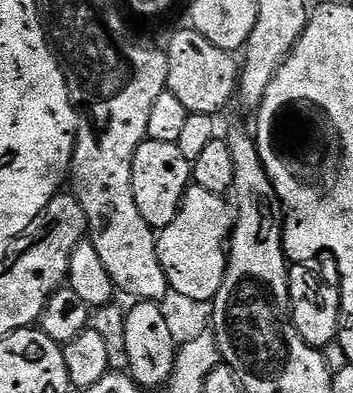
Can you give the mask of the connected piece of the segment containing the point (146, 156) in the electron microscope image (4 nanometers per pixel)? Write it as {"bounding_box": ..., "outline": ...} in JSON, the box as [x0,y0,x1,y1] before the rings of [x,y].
{"bounding_box":[132,139,193,230],"outline":[[[146,139],[138,146],[132,163],[134,202],[138,202],[138,214],[153,230],[170,226],[184,201],[186,190],[193,183],[192,161],[187,160],[182,150],[170,142]]]}

